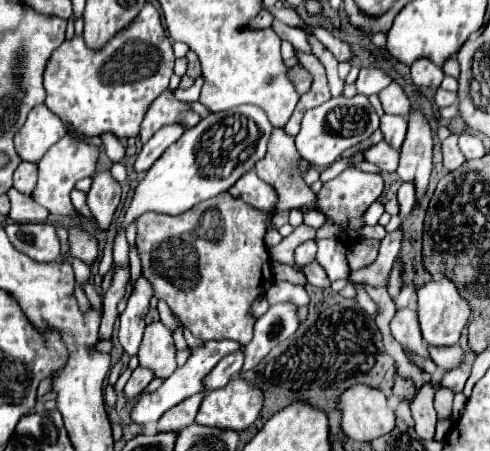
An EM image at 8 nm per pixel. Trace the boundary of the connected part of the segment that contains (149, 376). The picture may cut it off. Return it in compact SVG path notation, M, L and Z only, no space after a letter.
M135 368L133 370L133 374L131 374L131 378L129 378L129 382L125 384L125 396L127 398L135 398L135 396L139 396L145 388L147 388L147 384L153 380L153 370L147 370L147 368Z

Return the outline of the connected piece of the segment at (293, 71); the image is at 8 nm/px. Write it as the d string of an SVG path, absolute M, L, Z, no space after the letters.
M295 64L295 66L289 68L289 80L293 82L293 86L297 88L299 94L305 94L311 88L313 76L307 72L307 68L303 68L301 64Z

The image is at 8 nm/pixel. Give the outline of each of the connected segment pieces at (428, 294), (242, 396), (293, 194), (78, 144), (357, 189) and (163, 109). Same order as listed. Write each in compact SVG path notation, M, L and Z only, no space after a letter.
M435 276L431 282L427 282L417 290L417 296L419 296L419 324L421 324L421 332L425 334L425 342L431 346L457 344L471 310L469 304L459 296L455 284L445 276Z
M237 376L225 388L205 394L195 422L203 426L231 428L241 432L255 422L261 406L263 392Z
M275 128L271 134L271 140L269 140L269 146L267 146L267 154L265 154L265 158L261 158L257 162L254 170L261 180L271 184L277 190L277 206L275 206L277 212L293 210L297 206L305 206L307 202L311 204L315 200L315 192L301 178L299 160L301 160L301 154L295 150L295 138L289 136L283 128Z
M71 134L61 138L55 148L51 148L45 158L43 158L43 164L37 164L39 166L39 180L37 180L37 186L33 190L33 200L39 202L41 206L45 206L47 210L52 214L59 216L79 216L79 212L75 210L75 207L71 201L71 190L75 188L77 180L81 178L87 178L87 176L93 176L95 174L95 166L97 166L97 160L99 160L99 148L93 146L93 144L87 144L83 140L77 140L73 138Z
M347 168L345 172L341 172L337 178L329 180L323 184L323 188L317 192L317 210L331 222L341 226L339 232L339 240L345 246L351 246L359 240L359 230L363 228L363 214L365 210L381 196L383 192L383 178L381 174L369 174L357 168Z
M165 90L155 102L151 102L151 108L147 110L143 122L141 122L141 142L145 144L161 126L183 122L185 126L195 126L201 118L189 110L185 102L179 102L171 90Z

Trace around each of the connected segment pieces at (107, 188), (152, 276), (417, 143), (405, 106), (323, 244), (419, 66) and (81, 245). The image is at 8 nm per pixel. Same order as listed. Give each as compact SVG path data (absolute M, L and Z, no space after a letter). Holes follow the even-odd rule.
M109 170L97 172L93 176L93 184L87 194L87 204L93 212L99 228L109 228L115 208L119 206L119 200L121 200L119 182L115 182L115 178L111 176Z
M229 194L209 198L207 202L195 206L195 210L179 214L179 218L167 218L165 214L143 214L137 220L137 248L143 264L143 274L151 280L155 296L169 304L169 308L181 318L183 326L193 336L205 342L229 338L247 344L251 340L255 318L249 316L249 306L257 296L265 294L273 282L269 266L271 258L263 242L269 222L269 214L255 210L241 198L231 198ZM215 220L223 226L221 234L217 234Z
M413 108L409 114L407 138L401 146L401 160L397 174L403 182L415 182L417 198L427 192L427 182L431 176L431 158L433 158L433 130L429 120L419 108Z
M391 82L379 94L379 98L381 98L381 104L383 104L383 108L385 108L387 114L401 114L401 116L409 114L411 100L409 100L409 96L405 94L405 90L397 82Z
M319 240L315 260L323 266L329 280L335 282L339 278L349 278L349 264L345 258L345 246L337 240Z
M417 58L411 64L411 78L415 86L433 86L439 88L441 80L443 80L443 70L441 66L435 66L429 58Z
M73 226L69 230L69 244L71 244L71 254L77 256L77 258L81 258L87 264L91 264L99 256L95 236L91 236L81 226Z

